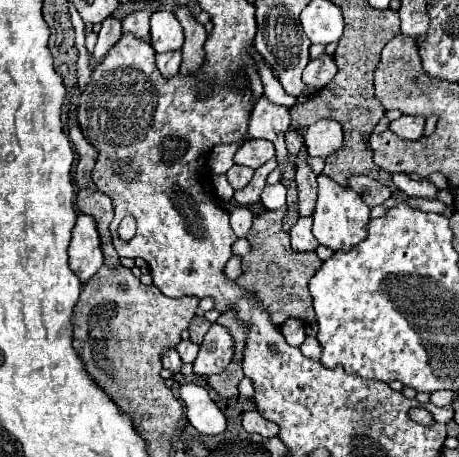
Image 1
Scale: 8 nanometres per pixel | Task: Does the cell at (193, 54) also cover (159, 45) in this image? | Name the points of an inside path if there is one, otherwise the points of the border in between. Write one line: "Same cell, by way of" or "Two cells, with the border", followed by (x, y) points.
Two cells, with the border (173, 12), (176, 15), (176, 18), (180, 21), (180, 24), (184, 27), (185, 41), (181, 50)

